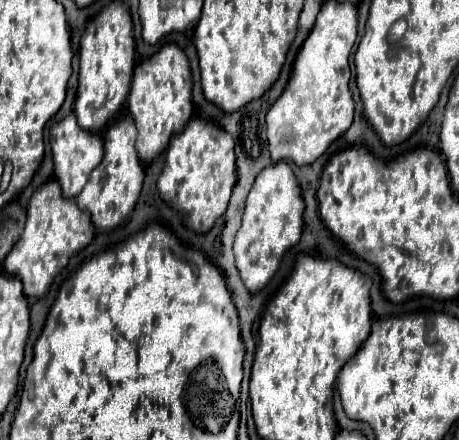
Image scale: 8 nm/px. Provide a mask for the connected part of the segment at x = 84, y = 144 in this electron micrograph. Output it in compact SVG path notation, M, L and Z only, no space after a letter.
M69 114L67 118L57 122L49 130L49 142L51 142L51 150L53 150L55 176L57 176L57 182L61 184L63 196L75 198L77 192L81 192L81 188L87 184L91 170L97 168L97 164L103 160L103 138L99 134L91 134L91 132L85 132L83 128L79 128L75 116Z

